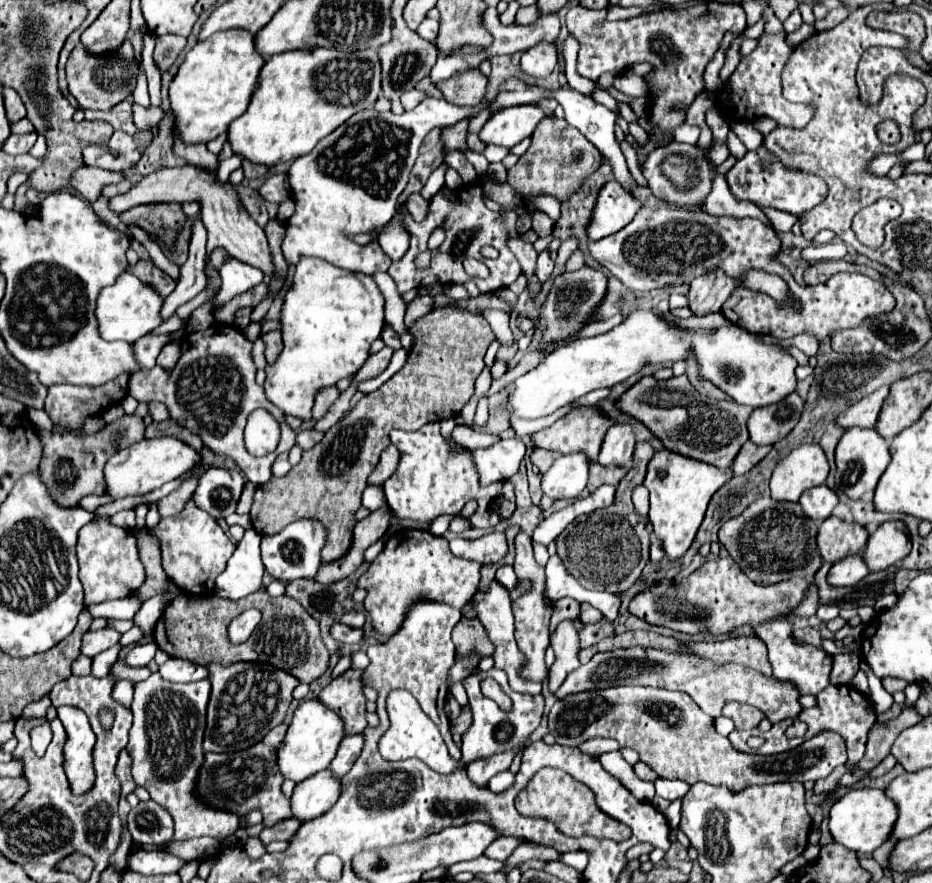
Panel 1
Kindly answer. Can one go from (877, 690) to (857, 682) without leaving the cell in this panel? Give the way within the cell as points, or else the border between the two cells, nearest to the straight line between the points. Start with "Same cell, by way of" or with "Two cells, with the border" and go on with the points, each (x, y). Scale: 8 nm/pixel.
Two cells, with the border (860, 668), (867, 674), (867, 678), (869, 679), (869, 690), (871, 690), (871, 696), (869, 697)

